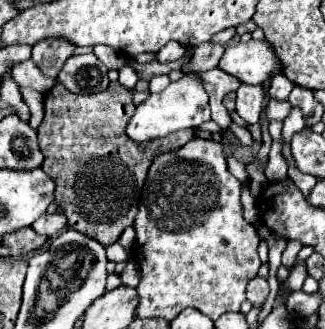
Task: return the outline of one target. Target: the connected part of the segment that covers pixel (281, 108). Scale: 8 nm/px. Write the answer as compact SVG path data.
M270 98L266 107L266 117L268 122L284 121L291 109L291 104L288 101L277 101Z

